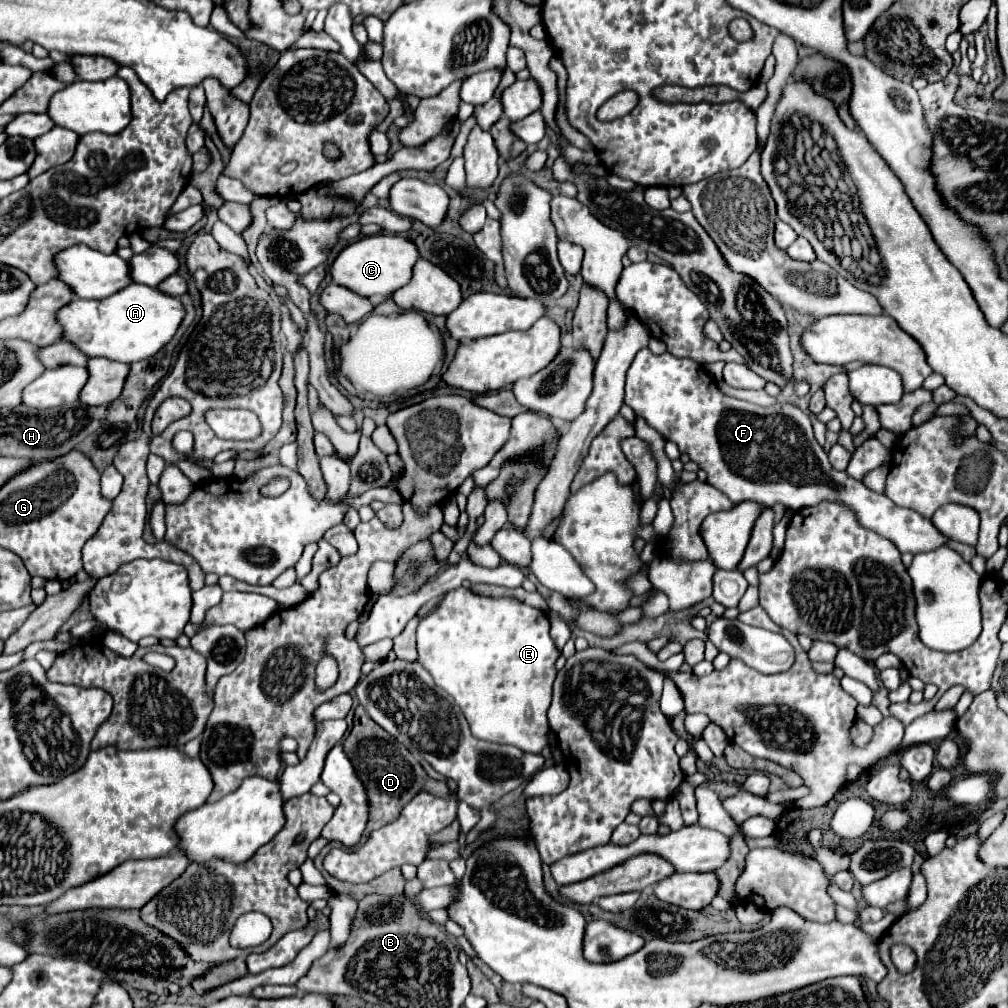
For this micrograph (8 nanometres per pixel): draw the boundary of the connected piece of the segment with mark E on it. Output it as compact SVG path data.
M465 586L455 588L441 598L433 612L419 616L417 652L417 660L425 666L425 670L429 670L435 684L453 696L475 738L497 744L511 744L531 754L539 754L543 750L549 732L547 708L551 704L551 688L557 676L555 662L561 652L551 640L549 620L541 610L527 606L511 596L493 598L475 594Z

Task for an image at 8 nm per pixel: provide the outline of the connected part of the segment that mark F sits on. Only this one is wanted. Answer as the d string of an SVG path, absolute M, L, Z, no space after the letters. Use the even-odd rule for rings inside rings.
M647 348L639 350L635 360L627 370L625 384L625 404L633 408L637 416L643 416L651 428L655 428L665 440L671 440L679 446L681 452L687 452L693 462L697 462L707 472L707 482L721 490L731 502L739 504L745 500L757 502L761 506L773 506L777 502L787 508L799 510L805 506L815 506L821 502L839 502L845 508L851 508L859 520L859 524L867 530L881 534L891 540L901 552L929 552L945 544L947 538L939 534L939 530L931 524L931 520L923 518L915 510L895 506L885 494L877 494L869 490L863 482L847 476L845 470L837 470L831 466L827 452L817 444L811 428L811 420L797 406L787 402L779 402L777 406L757 406L745 400L737 400L725 396L705 368L693 360L679 360L669 352L655 356Z

